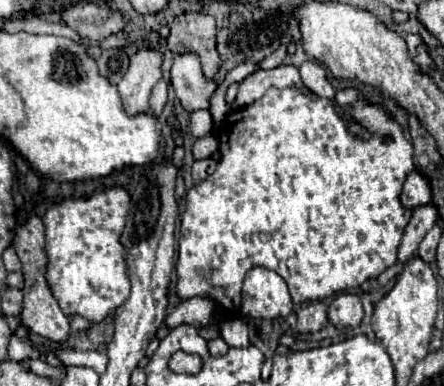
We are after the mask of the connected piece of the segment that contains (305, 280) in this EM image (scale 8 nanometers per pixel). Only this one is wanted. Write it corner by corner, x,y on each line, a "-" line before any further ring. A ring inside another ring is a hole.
269,88
257,102
253,102
251,106
245,108
233,108
221,128
219,128
219,166
217,170
203,180
199,186
193,186
185,200
187,200
187,208
181,216
181,240
179,240
179,262
177,262
177,294
187,300
193,296
211,296
217,306
221,306
223,312
237,312
239,304
241,304
241,284
243,284
243,276
249,268
253,266
265,266
273,272
277,272
289,286
291,298
295,304
307,302
307,300
323,300
335,292
347,290
347,288
357,288
361,286
365,280
377,278
383,270
387,270
389,266
393,266
397,262
397,250
405,232
405,226
411,220
413,210
401,204
401,190
403,190
403,182
407,178
407,174
415,168
413,164
413,144
409,140
405,140
403,128
401,124
381,106
381,104
373,104
367,100
359,98
359,90
357,88
343,88
335,92
335,98
321,98
313,92
303,92
299,88
-
335,108
341,108
341,112
337,112
-
349,124
361,124
363,128
367,128
371,132
369,140
363,140
355,134
351,134
-
385,136
391,136
391,142
383,142

